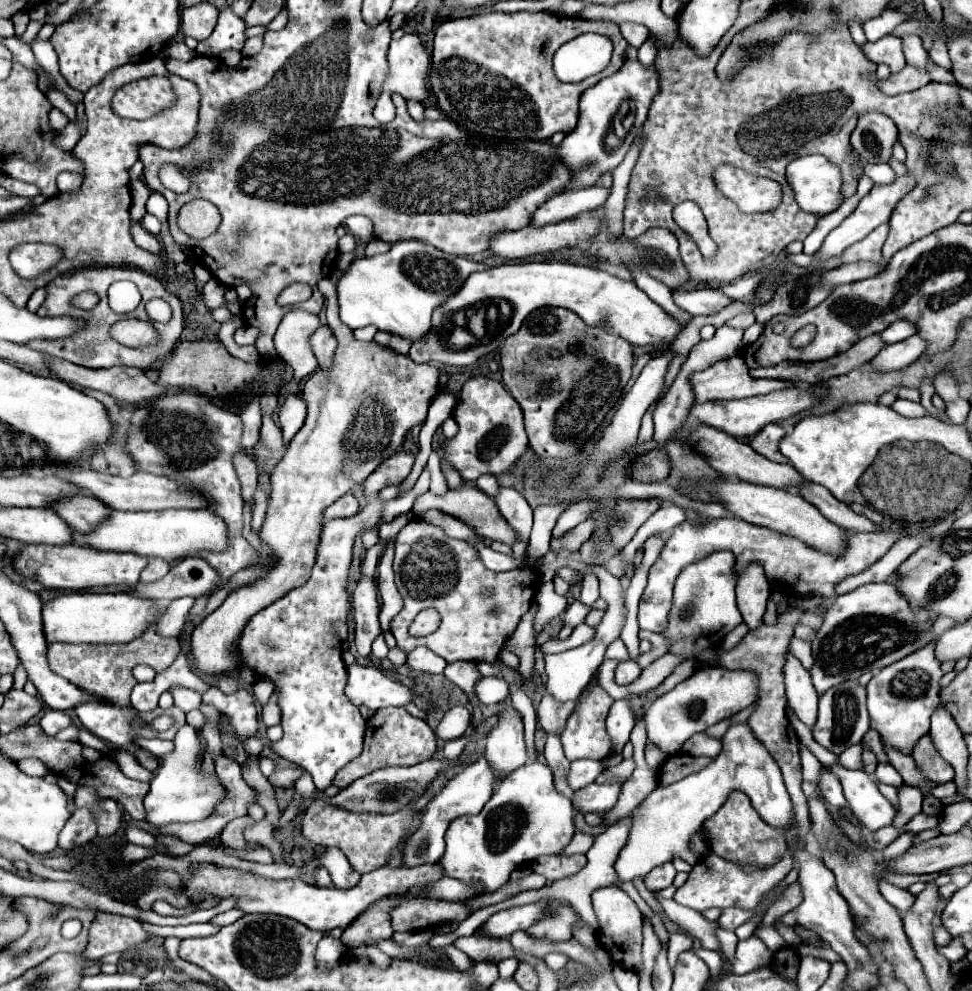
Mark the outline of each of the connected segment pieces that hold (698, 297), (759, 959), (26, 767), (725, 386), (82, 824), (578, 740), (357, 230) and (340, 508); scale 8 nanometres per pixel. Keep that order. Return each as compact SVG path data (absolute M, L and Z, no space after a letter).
M695 289L695 291L673 291L673 301L677 301L677 305L681 305L681 309L685 309L691 315L715 315L719 313L723 307L727 307L733 299L729 299L725 293L721 293L721 289Z
M751 937L747 941L739 941L737 949L739 949L739 953L735 953L735 961L731 965L731 971L737 975L759 969L761 965L767 967L773 963L773 957L775 957L775 953L765 949L765 943L757 937Z
M35 757L17 761L17 767L27 775L49 775L51 773L51 769L41 759L35 759Z
M739 355L719 361L709 369L693 375L693 391L697 403L711 399L745 399L755 395L767 395L773 391L795 387L795 381L781 379L753 379Z
M75 809L59 835L59 847L63 851L71 851L93 841L97 837L97 821L93 819L95 817L89 809Z
M597 681L589 689L585 689L583 695L577 699L575 711L567 719L565 731L561 733L563 751L565 751L565 757L569 761L577 761L577 759L601 761L601 759L605 759L613 751L611 737L609 737L609 733L605 729L605 717L609 713L609 707L611 707L611 697L601 689L601 685Z
M353 215L345 221L345 227L351 235L355 235L361 245L367 245L371 239L373 239L373 225L367 217L361 217L361 215Z
M347 493L341 499L337 499L331 507L327 507L323 515L325 515L325 519L335 519L335 517L351 517L357 511L359 511L357 499L351 493Z

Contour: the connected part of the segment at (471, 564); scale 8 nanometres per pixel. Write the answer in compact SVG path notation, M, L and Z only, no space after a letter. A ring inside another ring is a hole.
M411 519L397 535L397 551L395 551L395 561L393 561L393 571L395 571L395 583L399 593L403 595L403 609L401 613L391 621L391 633L397 639L397 645L403 651L413 651L419 645L425 645L439 657L443 657L447 663L453 661L487 661L491 663L493 657L501 651L505 639L515 631L517 621L525 609L533 603L535 597L535 585L539 585L539 573L531 567L517 567L505 573L495 573L489 571L483 561L479 559L479 553L475 547L471 547L467 541L461 539L451 539L445 535L445 531L437 525L431 525L423 519ZM425 607L435 607L441 615L441 625L435 633L429 637L411 637L407 633L409 623L417 615L417 611ZM499 607L499 613L493 615L491 609Z

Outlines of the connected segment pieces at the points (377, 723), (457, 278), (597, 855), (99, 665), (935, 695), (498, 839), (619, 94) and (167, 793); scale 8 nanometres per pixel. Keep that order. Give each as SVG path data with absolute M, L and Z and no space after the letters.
M385 707L385 709L379 709L367 721L363 753L357 759L349 761L343 769L339 769L333 783L343 789L349 783L353 783L355 779L365 777L377 769L407 767L407 765L415 765L425 759L431 759L435 755L435 751L437 751L437 735L431 731L431 727L423 719L409 715L403 707Z
M401 241L391 245L383 255L355 257L337 279L339 317L351 329L375 325L379 331L399 333L417 341L429 331L431 313L449 293L461 287L469 273L483 269L483 263L473 263L459 255L441 253L423 241Z
M629 817L621 819L619 823L611 825L605 833L601 833L601 835L597 835L597 837L595 837L593 847L587 851L587 865L585 865L579 873L575 873L575 875L571 875L571 877L565 877L565 879L559 879L559 881L553 881L551 885L547 885L547 887L543 887L541 889L520 892L500 903L477 910L461 922L453 933L449 933L447 935L437 934L430 939L427 945L430 948L444 948L446 945L452 944L457 937L470 936L474 934L475 930L497 911L533 903L544 898L555 899L555 897L557 897L557 899L561 899L561 901L569 901L569 905L573 905L573 909L577 911L577 915L579 915L583 921L587 921L591 927L595 927L595 929L597 929L599 925L597 925L597 919L593 919L593 907L590 895L596 889L599 889L600 887L607 887L607 885L611 885L611 883L615 883L615 881L617 881L617 875L613 873L613 857L617 857L617 853L621 851L621 845L625 845L625 837L627 837L627 833L629 833Z
M157 623L149 625L139 637L125 645L71 645L71 643L53 643L49 651L49 667L59 677L65 677L67 681L75 683L77 687L105 697L107 701L115 705L129 705L129 693L133 685L137 683L133 677L133 667L137 665L149 665L157 673L161 673L165 667L169 667L177 653L179 643L175 637L163 637L157 631Z
M935 641L903 657L901 661L887 665L867 683L867 709L871 729L881 735L883 745L897 749L903 755L911 755L917 741L929 733L929 717L939 707L939 681L943 677L941 663L935 657Z
M527 763L515 771L511 771L495 789L493 797L485 803L485 807L477 815L457 817L447 833L445 833L445 853L439 859L445 877L453 877L465 885L483 885L483 893L493 893L501 889L511 871L521 867L521 863L531 863L539 855L553 855L565 849L575 833L575 809L569 799L561 797L553 787L553 773L545 763Z
M625 61L615 75L601 79L581 95L577 127L559 145L559 157L573 169L573 185L569 189L597 183L605 171L613 171L623 161L633 137L647 119L647 109L655 95L657 71L655 67L643 67L639 61Z
M191 725L181 727L173 743L175 743L175 749L163 757L159 771L151 781L151 789L145 797L147 821L153 827L159 827L171 821L199 821L201 817L207 817L225 795L221 781L217 777L205 777L199 769L199 763L197 763L199 739L195 735L195 729Z

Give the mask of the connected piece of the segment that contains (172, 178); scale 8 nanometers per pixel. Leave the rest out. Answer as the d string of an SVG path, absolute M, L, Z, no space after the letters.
M163 165L159 171L159 179L167 189L177 191L177 193L185 193L189 189L187 175L183 175L179 171L179 167L175 167L175 165Z

